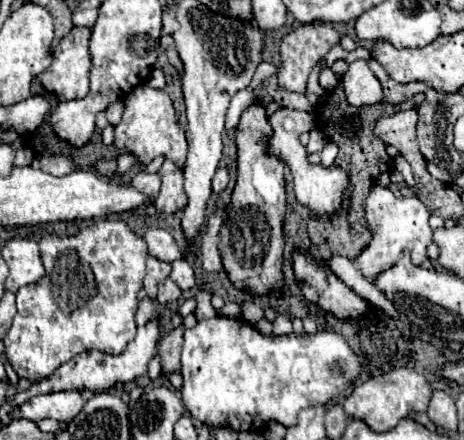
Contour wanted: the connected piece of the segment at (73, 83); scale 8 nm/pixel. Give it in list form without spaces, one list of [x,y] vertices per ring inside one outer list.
[[[74,27],[68,37],[64,37],[58,47],[54,49],[54,61],[52,65],[38,75],[40,83],[46,87],[48,93],[56,93],[58,101],[68,99],[82,99],[88,93],[88,77],[92,69],[92,55],[90,55],[90,37],[92,31],[88,27]]]

